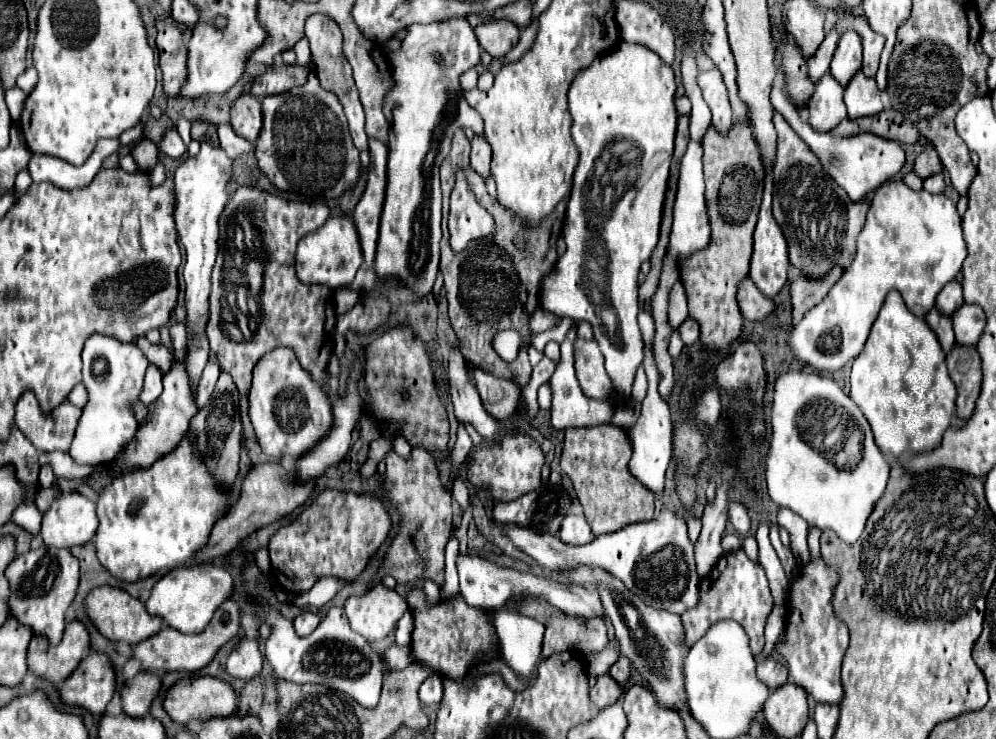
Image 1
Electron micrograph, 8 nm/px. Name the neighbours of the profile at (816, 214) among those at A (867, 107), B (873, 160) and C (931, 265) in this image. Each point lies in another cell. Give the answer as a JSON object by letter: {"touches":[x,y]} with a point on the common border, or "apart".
{"A":"apart","B":{"touches":[819,159]},"C":{"touches":[859,234]}}

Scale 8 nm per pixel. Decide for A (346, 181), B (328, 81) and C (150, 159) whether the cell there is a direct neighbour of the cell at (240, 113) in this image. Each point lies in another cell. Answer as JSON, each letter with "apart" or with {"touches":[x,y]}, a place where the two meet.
{"A":{"touches":[261,120]},"B":"apart","C":"apart"}

